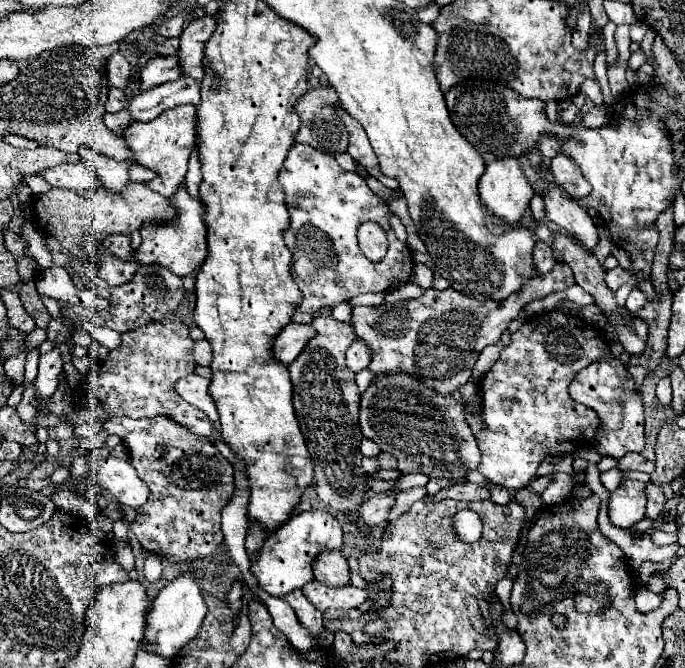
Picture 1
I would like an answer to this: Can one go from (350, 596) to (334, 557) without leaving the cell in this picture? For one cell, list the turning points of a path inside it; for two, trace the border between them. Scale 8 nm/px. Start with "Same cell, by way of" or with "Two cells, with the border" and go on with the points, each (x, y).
Two cells, with the border (315, 579), (318, 582), (325, 584), (326, 586), (331, 586), (332, 588), (343, 588), (351, 585)

